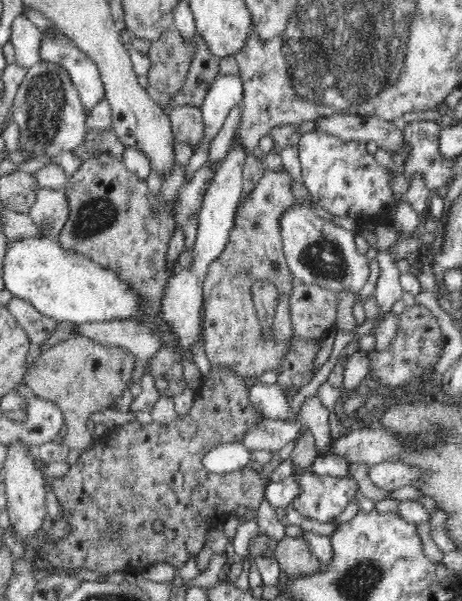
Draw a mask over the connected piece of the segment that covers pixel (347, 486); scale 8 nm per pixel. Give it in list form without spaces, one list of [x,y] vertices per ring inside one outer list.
[[[304,467],[302,470],[296,470],[294,478],[300,484],[302,492],[292,502],[292,506],[302,516],[318,522],[338,519],[358,492],[358,484],[354,478],[316,476],[312,472],[306,472]]]

